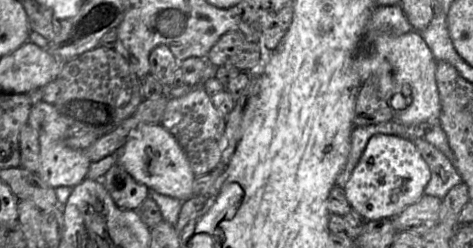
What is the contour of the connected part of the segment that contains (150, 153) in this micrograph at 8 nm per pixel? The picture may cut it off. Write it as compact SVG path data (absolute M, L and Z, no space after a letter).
M145 124L132 130L126 143L115 154L117 154L117 164L136 181L147 186L149 190L176 198L182 202L193 196L193 182L196 177L191 169L190 162L174 136L161 124Z

